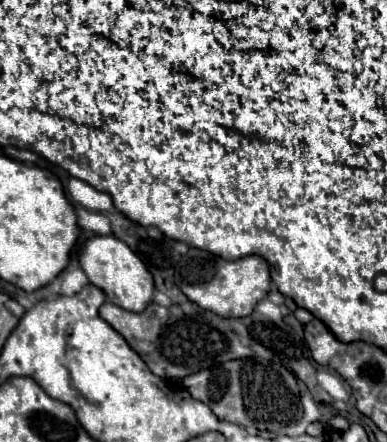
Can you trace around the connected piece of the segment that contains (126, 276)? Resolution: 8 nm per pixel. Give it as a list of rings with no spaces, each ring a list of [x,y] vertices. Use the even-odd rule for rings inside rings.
[[[94,236],[88,238],[82,244],[82,250],[78,252],[78,262],[88,280],[104,290],[106,298],[114,302],[120,308],[132,310],[132,312],[142,312],[148,302],[152,302],[152,292],[154,292],[154,278],[146,270],[144,262],[118,238],[114,236]]]

